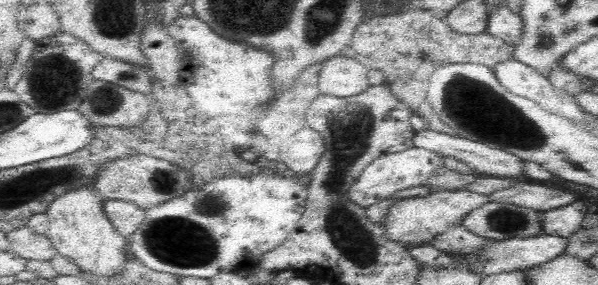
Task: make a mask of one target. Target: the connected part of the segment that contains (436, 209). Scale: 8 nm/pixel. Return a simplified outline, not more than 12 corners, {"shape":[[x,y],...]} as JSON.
{"shape":[[468,189],[428,191],[392,205],[384,236],[406,249],[431,243],[482,207]]}

